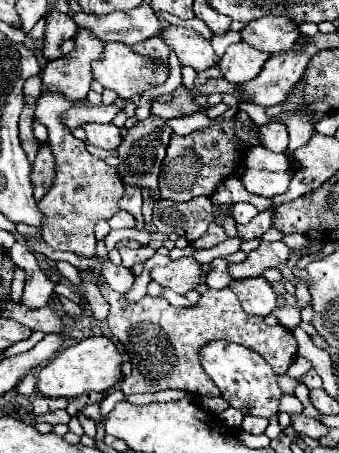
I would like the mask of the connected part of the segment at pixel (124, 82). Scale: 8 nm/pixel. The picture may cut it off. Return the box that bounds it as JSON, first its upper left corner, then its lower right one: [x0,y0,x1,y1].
[91,43,169,99]

